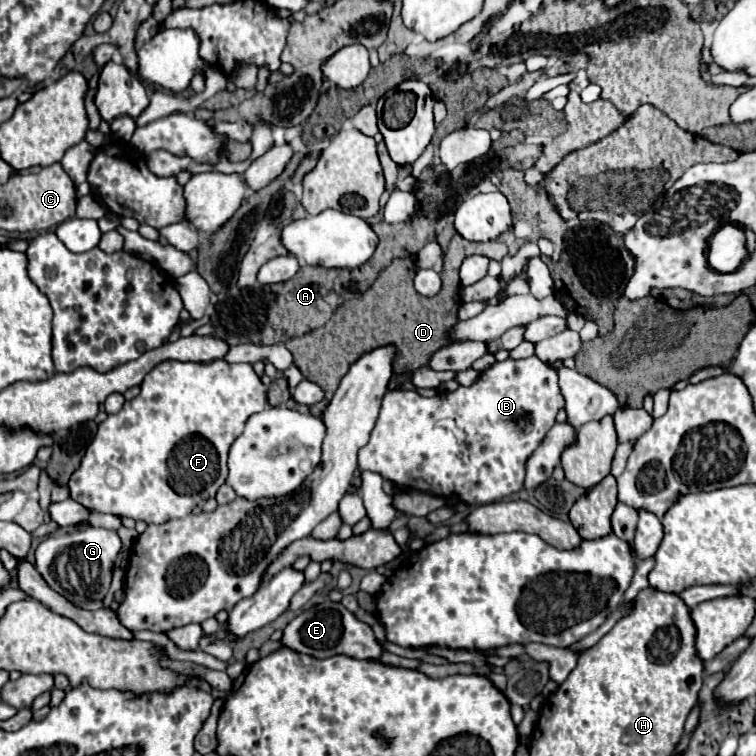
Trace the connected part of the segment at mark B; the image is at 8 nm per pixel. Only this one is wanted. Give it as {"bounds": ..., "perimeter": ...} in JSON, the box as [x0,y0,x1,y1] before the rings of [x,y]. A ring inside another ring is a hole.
{"bounds":[359,355,565,505],"perimeter":[[[535,355],[519,361],[507,359],[503,363],[495,363],[485,369],[471,387],[459,387],[453,393],[423,397],[417,391],[389,391],[383,397],[381,413],[375,429],[371,431],[369,443],[359,451],[359,469],[375,471],[401,487],[411,487],[447,499],[457,497],[469,505],[493,503],[517,493],[523,487],[525,461],[541,443],[545,433],[555,425],[555,417],[563,407],[565,399],[561,397],[557,371]],[[441,419],[453,419],[465,433],[465,439],[453,443],[433,443],[435,427]]]}

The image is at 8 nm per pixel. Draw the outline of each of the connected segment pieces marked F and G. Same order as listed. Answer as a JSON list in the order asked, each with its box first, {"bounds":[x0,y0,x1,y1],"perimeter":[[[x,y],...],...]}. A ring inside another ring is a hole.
[{"bounds":[69,359,267,523],"perimeter":[[[223,359],[209,363],[165,361],[145,375],[143,391],[135,399],[125,401],[119,413],[109,415],[99,425],[79,469],[69,479],[71,499],[85,505],[89,511],[113,513],[145,523],[165,523],[175,517],[185,517],[193,507],[203,505],[211,493],[215,497],[219,485],[225,483],[229,445],[243,433],[247,419],[263,411],[265,405],[267,387],[251,365],[233,365]],[[109,469],[121,473],[119,489],[107,483]]]},{"bounds":[35,527,123,603],"perimeter":[[[89,527],[75,533],[65,535],[49,535],[45,537],[35,551],[35,567],[45,579],[45,583],[71,603],[81,601],[103,601],[109,591],[113,569],[117,565],[117,557],[123,543],[117,531]],[[75,575],[75,581],[69,579]]]}]

